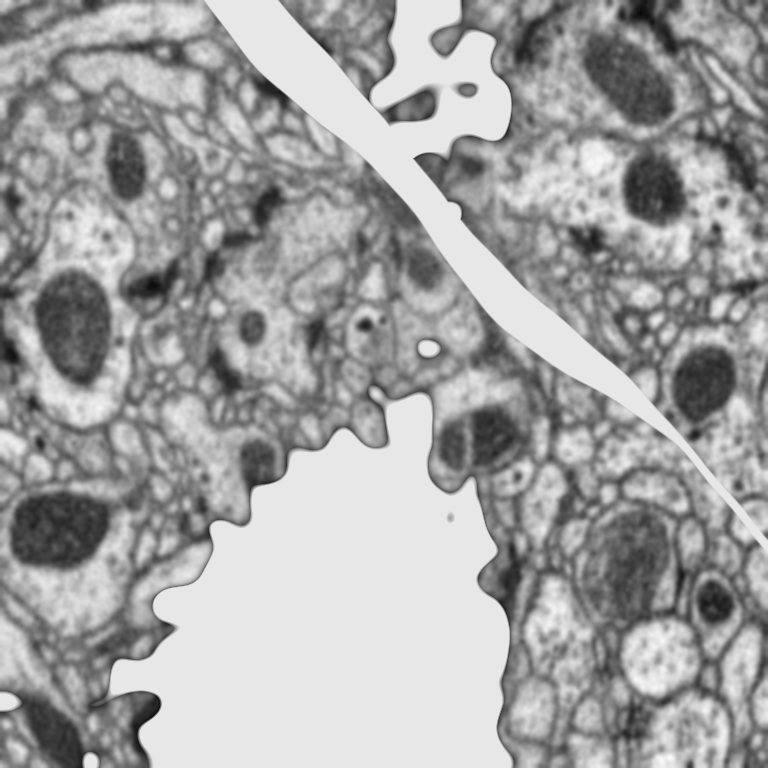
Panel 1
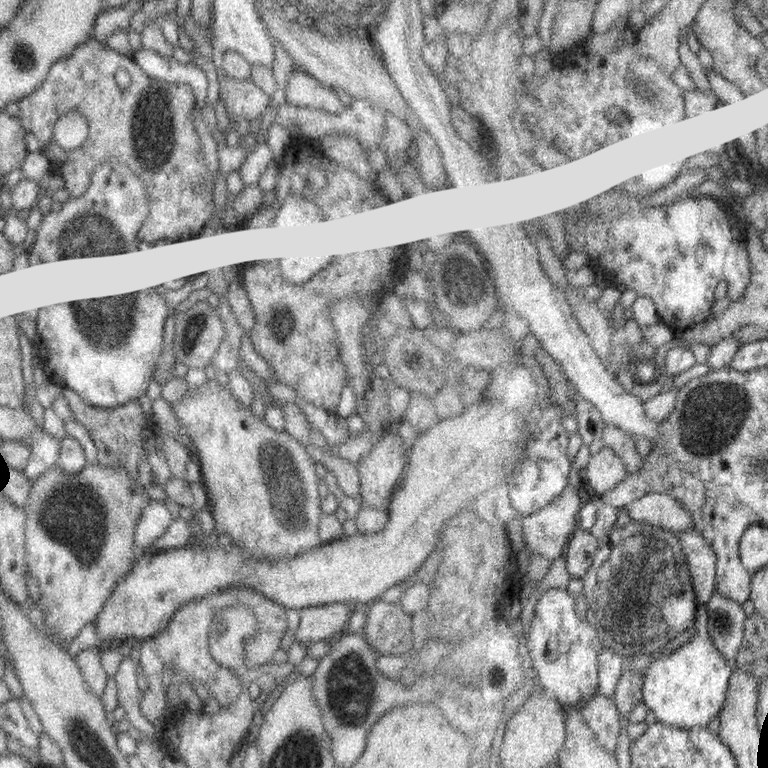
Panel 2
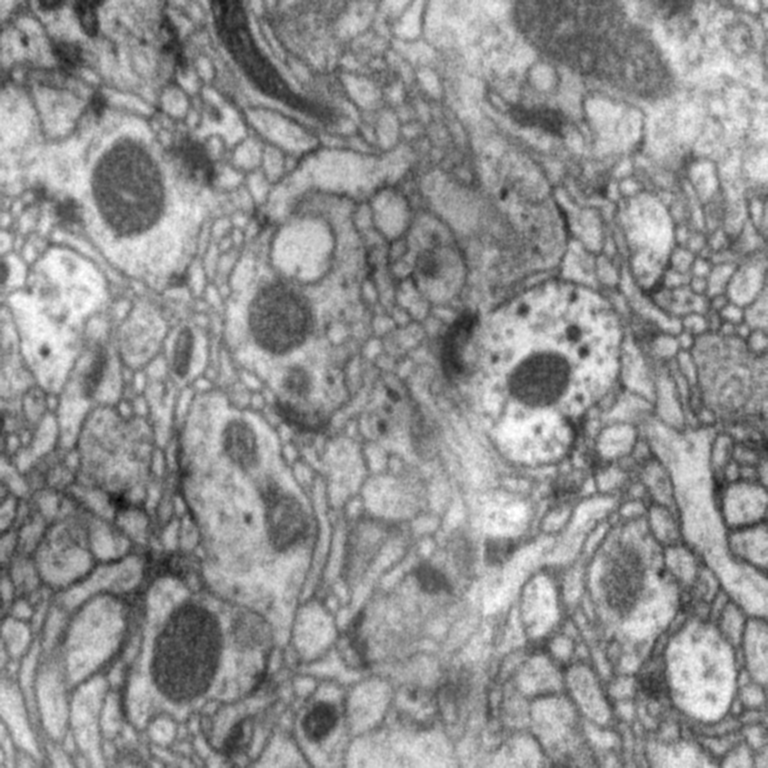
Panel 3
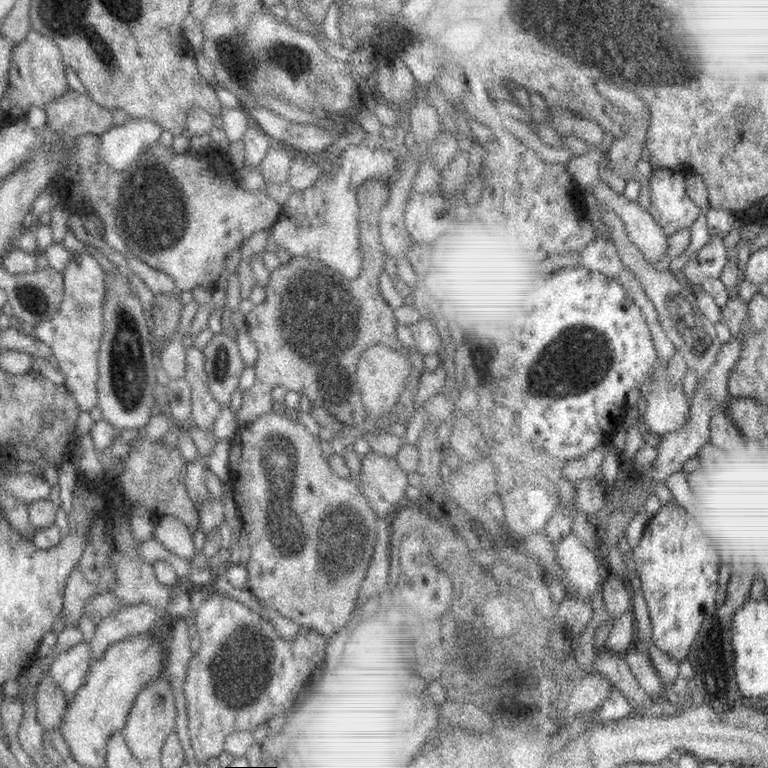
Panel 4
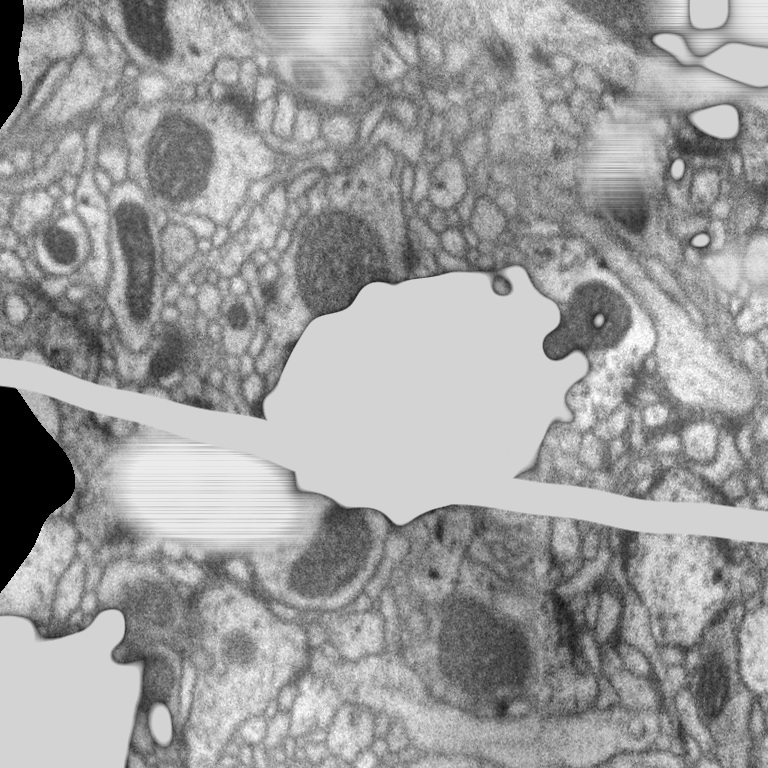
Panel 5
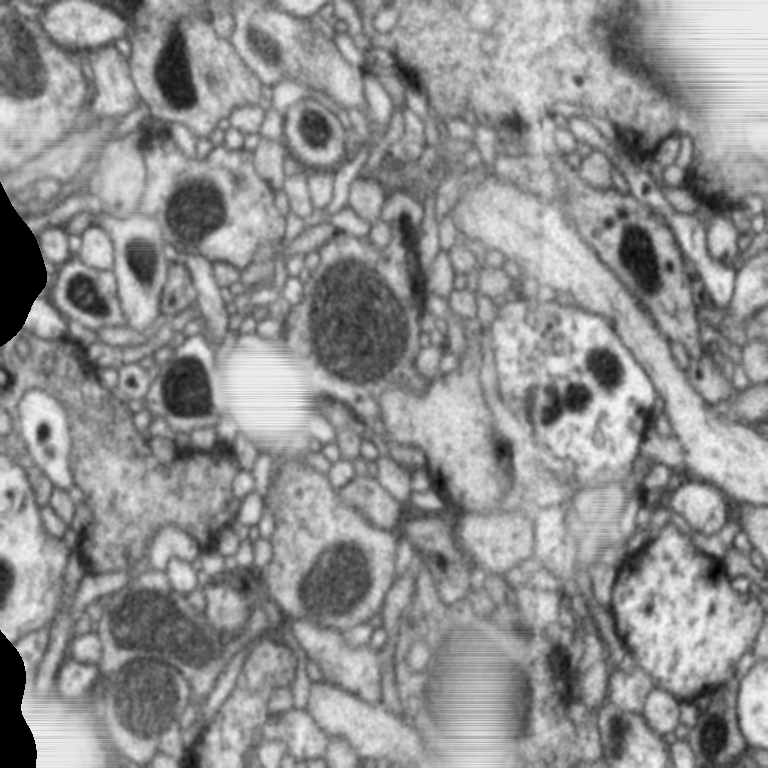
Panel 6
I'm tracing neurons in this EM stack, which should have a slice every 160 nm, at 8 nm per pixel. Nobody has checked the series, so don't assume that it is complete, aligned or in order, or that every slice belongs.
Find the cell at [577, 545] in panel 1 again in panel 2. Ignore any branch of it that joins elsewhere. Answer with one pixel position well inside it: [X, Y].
[581, 554]

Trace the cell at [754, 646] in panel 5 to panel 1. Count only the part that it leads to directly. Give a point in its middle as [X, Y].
[660, 656]

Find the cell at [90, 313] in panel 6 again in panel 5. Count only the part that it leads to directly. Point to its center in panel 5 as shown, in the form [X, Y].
[60, 246]

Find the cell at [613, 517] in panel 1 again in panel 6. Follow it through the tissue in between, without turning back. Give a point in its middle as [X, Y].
[674, 607]

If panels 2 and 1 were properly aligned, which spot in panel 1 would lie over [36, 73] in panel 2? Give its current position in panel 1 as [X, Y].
[3, 121]

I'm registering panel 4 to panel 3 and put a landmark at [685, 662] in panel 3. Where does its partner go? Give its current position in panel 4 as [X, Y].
[740, 631]

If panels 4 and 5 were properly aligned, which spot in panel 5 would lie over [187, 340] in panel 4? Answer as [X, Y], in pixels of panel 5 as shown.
[203, 285]

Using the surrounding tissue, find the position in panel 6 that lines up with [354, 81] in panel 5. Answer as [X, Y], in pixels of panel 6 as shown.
[370, 137]

